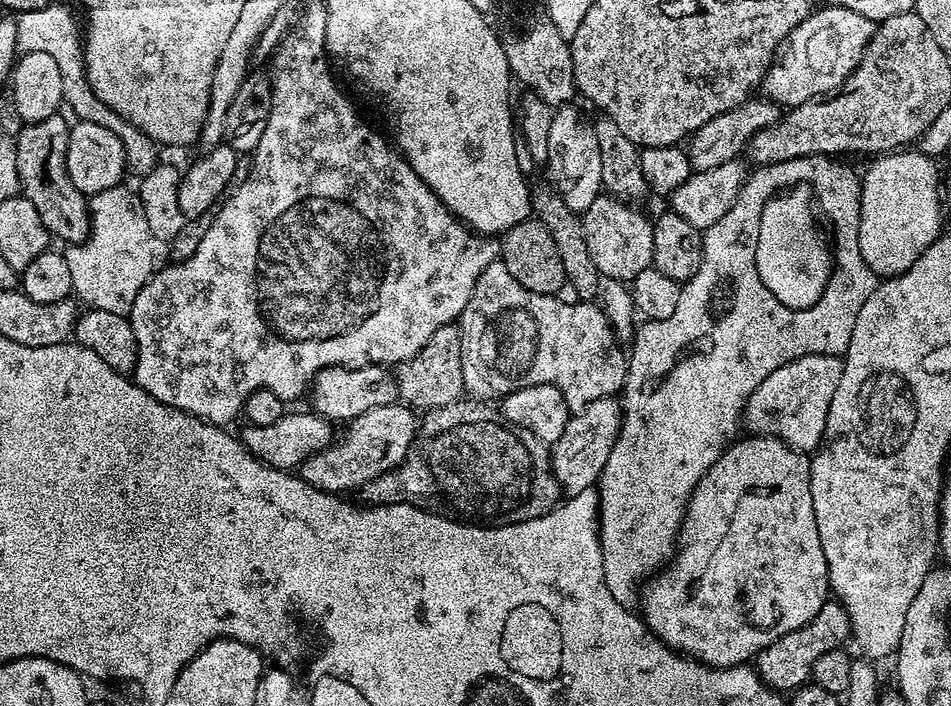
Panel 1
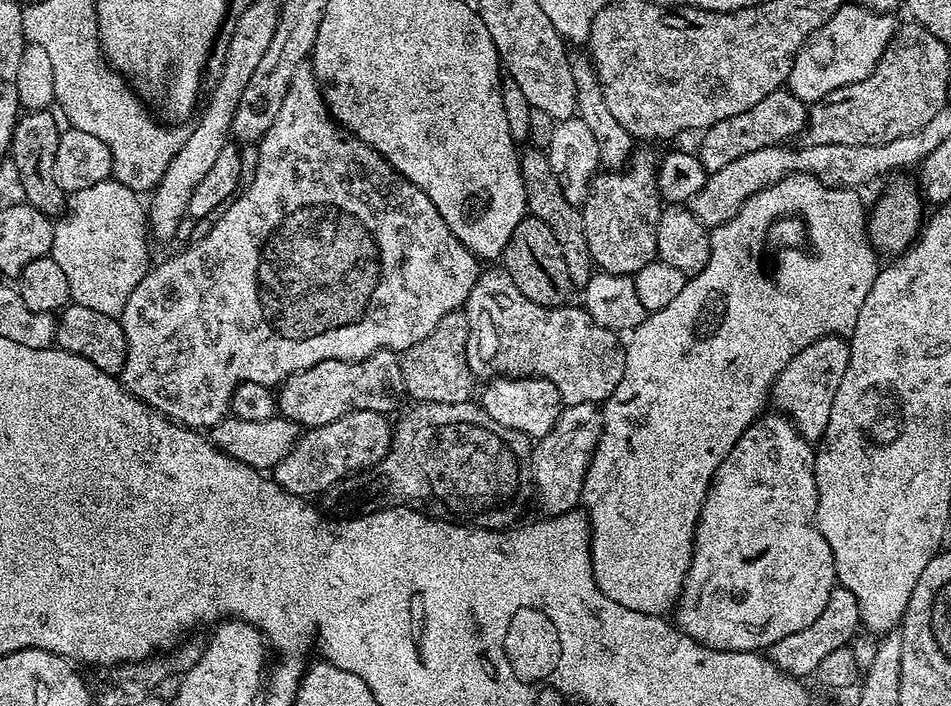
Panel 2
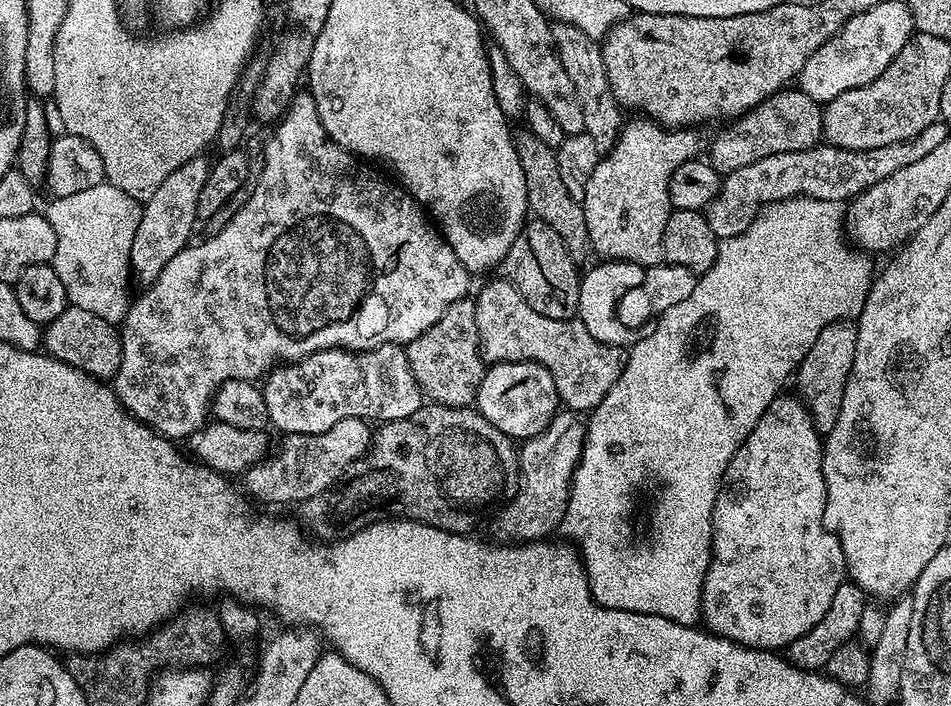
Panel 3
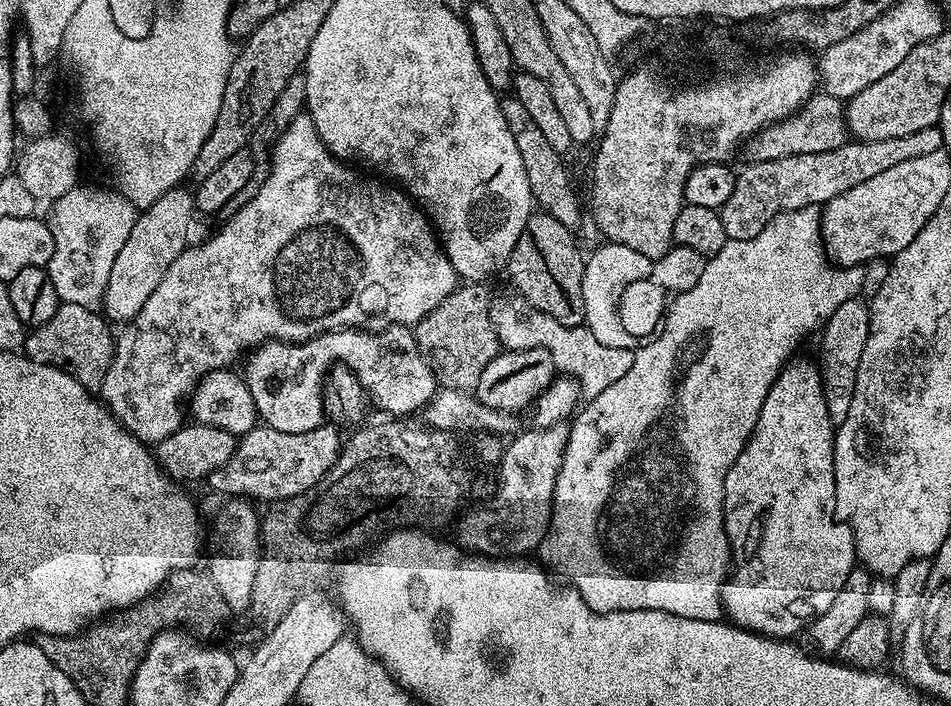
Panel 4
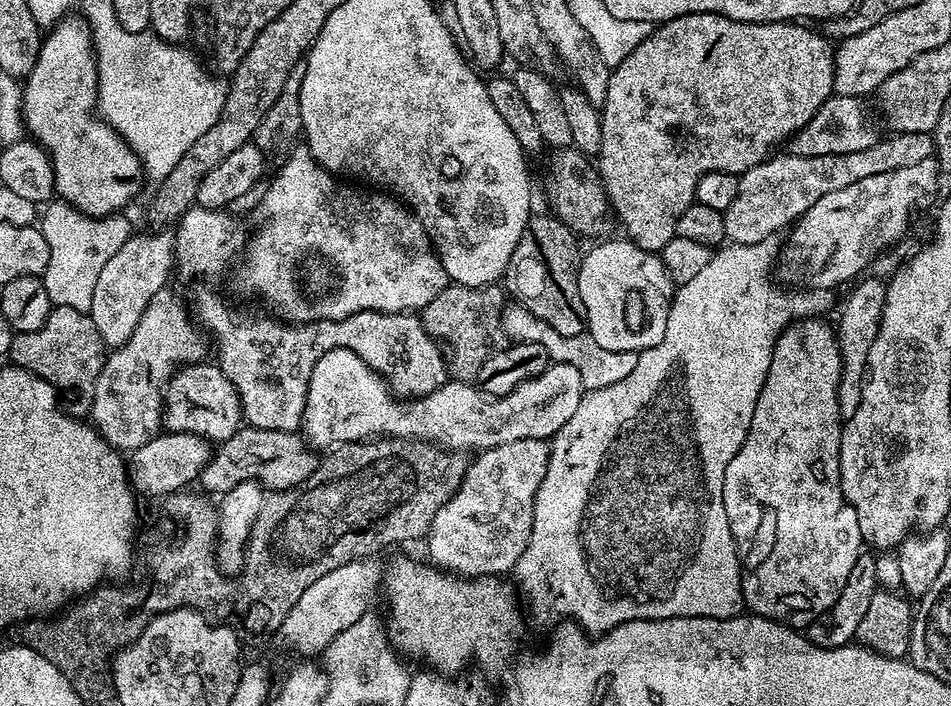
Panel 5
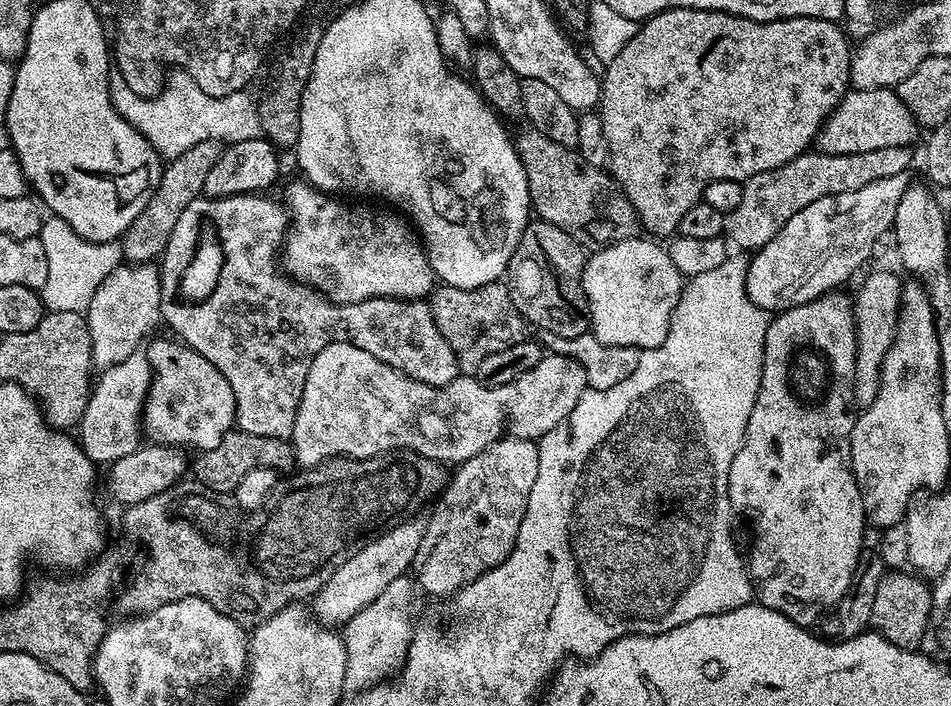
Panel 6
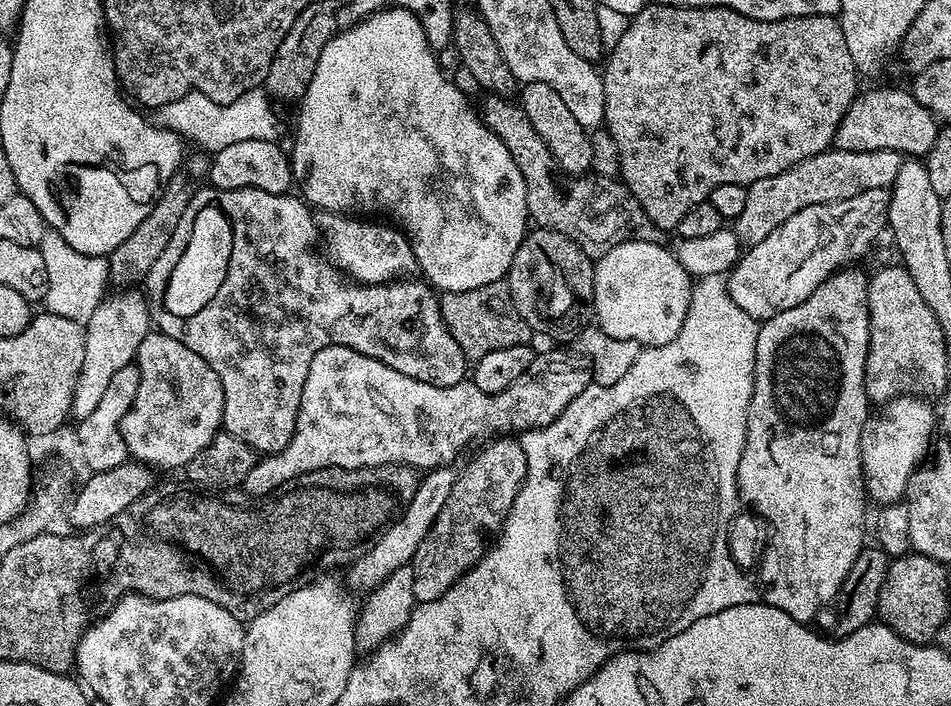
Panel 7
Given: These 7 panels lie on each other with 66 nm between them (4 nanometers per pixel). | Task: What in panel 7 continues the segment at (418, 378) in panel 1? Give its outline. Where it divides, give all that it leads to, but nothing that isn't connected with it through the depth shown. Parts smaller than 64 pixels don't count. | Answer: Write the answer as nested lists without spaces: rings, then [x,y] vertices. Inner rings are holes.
[[[507,279],[490,282],[486,286],[474,286],[474,290],[458,290],[457,292],[440,292],[438,299],[442,318],[454,334],[454,342],[462,346],[462,354],[475,362],[486,358],[490,350],[502,350],[506,346],[527,344],[533,339],[532,327],[518,314],[508,289]]]

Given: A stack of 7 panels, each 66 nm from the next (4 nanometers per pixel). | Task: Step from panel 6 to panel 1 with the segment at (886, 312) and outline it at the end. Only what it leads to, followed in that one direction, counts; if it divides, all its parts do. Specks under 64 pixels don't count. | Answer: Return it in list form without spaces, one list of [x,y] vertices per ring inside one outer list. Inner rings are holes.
[[[826,354],[801,356],[798,360],[783,364],[778,370],[774,370],[774,374],[770,374],[770,378],[766,378],[766,382],[762,382],[762,386],[758,386],[758,390],[754,390],[754,394],[748,399],[742,417],[743,427],[748,427],[747,431],[757,436],[776,436],[791,448],[797,448],[799,452],[815,453],[824,440],[830,402],[834,402],[834,390],[838,390],[838,378],[842,378],[843,369],[844,362],[841,357]]]

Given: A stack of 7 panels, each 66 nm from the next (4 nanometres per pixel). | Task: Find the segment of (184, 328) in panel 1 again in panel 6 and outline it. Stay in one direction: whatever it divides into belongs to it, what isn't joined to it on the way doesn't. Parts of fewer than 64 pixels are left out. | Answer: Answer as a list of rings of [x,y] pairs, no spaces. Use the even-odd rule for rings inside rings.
[[[296,178],[285,190],[282,200],[290,217],[288,235],[284,237],[282,245],[283,271],[295,283],[305,289],[315,290],[323,299],[333,304],[353,304],[379,296],[392,296],[396,300],[419,300],[427,297],[437,283],[428,255],[424,253],[424,245],[413,225],[403,215],[383,207],[363,208],[360,202],[343,204],[340,201],[343,199],[319,192],[303,178]],[[140,350],[99,373],[78,425],[78,442],[93,461],[111,466],[118,458],[126,458],[126,454],[134,454],[134,450],[141,447],[144,403],[151,385],[152,364]]]

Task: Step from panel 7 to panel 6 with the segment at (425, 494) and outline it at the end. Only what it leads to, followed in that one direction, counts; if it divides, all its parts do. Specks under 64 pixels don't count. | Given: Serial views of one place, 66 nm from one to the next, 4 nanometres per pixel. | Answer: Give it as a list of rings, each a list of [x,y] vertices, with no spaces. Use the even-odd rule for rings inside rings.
[[[420,518],[405,519],[383,532],[381,536],[377,536],[376,539],[369,540],[350,558],[346,558],[346,562],[342,562],[342,566],[338,566],[338,570],[334,570],[334,574],[330,574],[328,581],[316,591],[310,604],[315,619],[325,626],[343,626],[348,623],[350,618],[354,618],[354,614],[358,610],[362,610],[362,606],[370,606],[370,602],[374,602],[374,598],[378,598],[378,594],[382,594],[382,590],[386,590],[386,586],[390,586],[390,582],[394,582],[394,578],[405,575],[413,567],[418,554],[418,546],[422,546],[424,537],[425,521],[416,519]]]

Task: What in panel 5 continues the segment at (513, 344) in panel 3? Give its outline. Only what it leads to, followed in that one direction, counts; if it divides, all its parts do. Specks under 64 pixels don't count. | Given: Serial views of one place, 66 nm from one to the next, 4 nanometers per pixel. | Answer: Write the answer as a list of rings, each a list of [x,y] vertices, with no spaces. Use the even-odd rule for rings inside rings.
[[[519,302],[509,303],[505,307],[502,314],[502,326],[509,341],[521,344],[541,344],[546,346],[549,361],[574,366],[574,370],[582,374],[585,389],[590,392],[602,390],[606,386],[614,386],[614,382],[622,382],[622,378],[626,378],[626,374],[630,374],[630,370],[634,370],[636,365],[637,353],[605,350],[604,347],[598,346],[598,342],[594,342],[592,336],[587,334],[582,336],[558,334],[554,326],[546,326],[542,318],[534,318],[534,314],[530,314],[530,310],[523,308]]]

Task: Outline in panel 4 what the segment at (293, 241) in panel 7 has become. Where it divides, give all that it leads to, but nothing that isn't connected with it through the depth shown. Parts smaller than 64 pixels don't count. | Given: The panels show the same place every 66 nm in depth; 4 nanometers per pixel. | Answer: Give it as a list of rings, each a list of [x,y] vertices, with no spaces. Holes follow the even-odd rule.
[[[389,324],[381,329],[381,332],[364,332],[368,330],[363,327],[340,328],[337,332],[323,332],[300,344],[287,344],[284,340],[267,340],[264,344],[257,344],[247,353],[242,369],[246,386],[250,386],[250,395],[254,398],[257,417],[267,427],[286,434],[306,434],[321,427],[325,423],[324,412],[326,416],[326,377],[337,366],[349,368],[364,388],[367,399],[371,403],[373,400],[389,417],[408,418],[411,412],[419,413],[438,391],[436,375],[422,354],[411,327]]]

